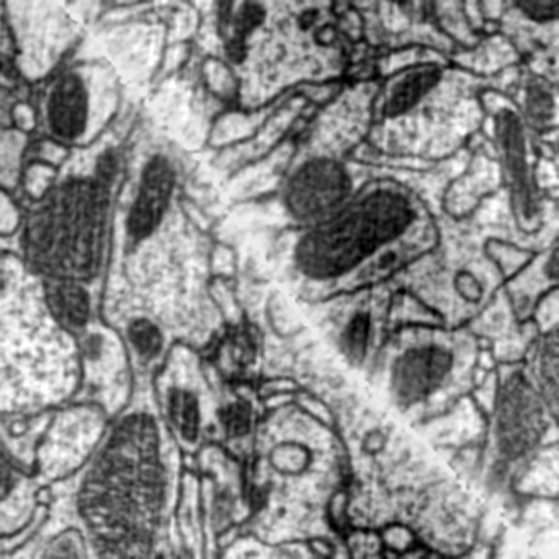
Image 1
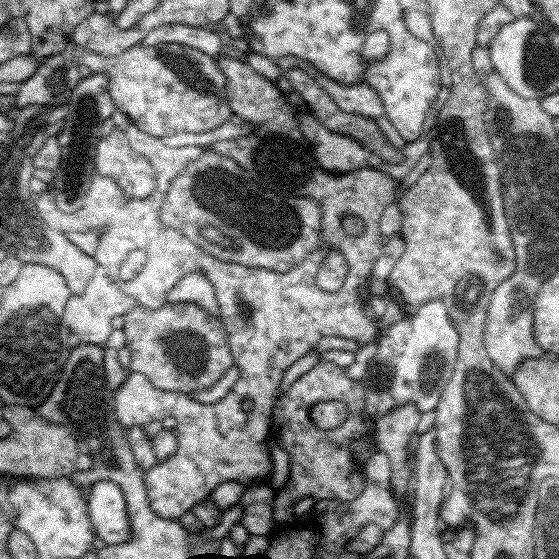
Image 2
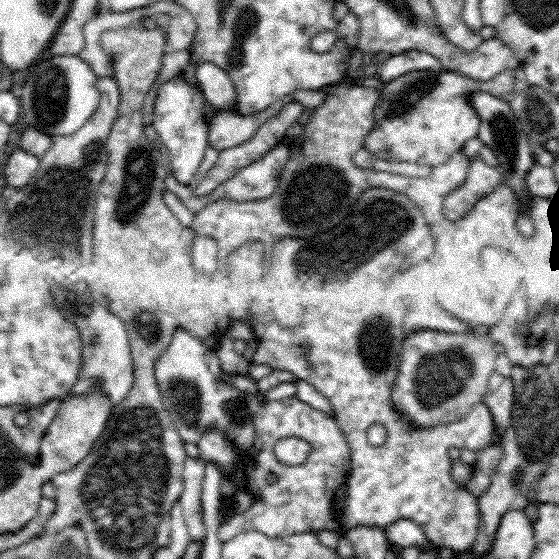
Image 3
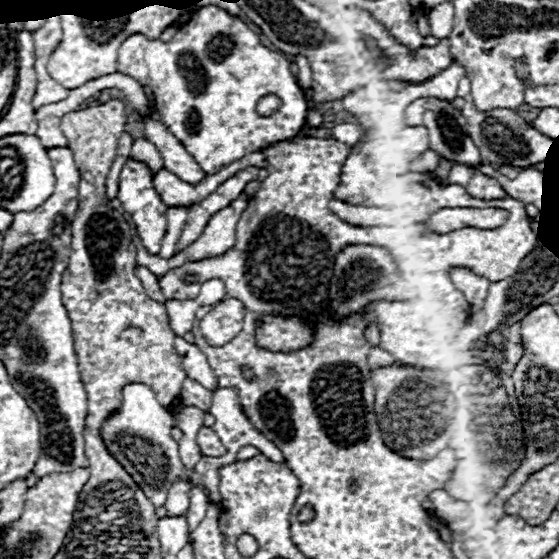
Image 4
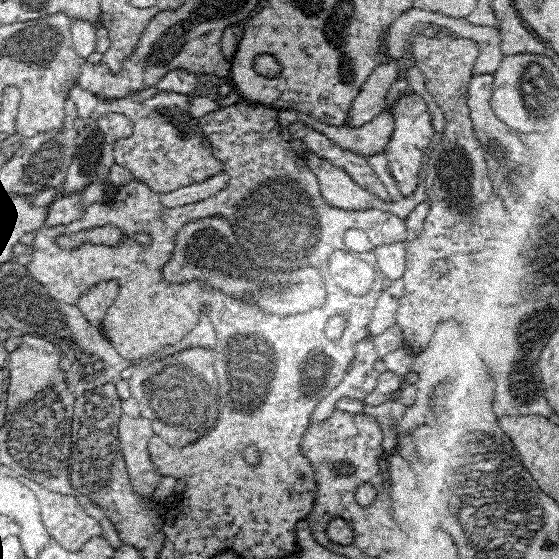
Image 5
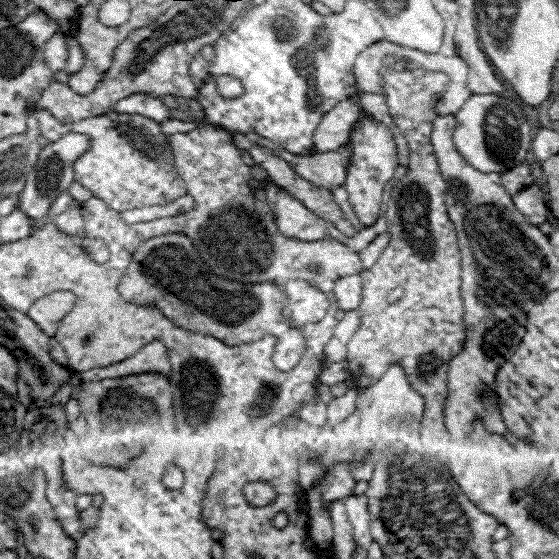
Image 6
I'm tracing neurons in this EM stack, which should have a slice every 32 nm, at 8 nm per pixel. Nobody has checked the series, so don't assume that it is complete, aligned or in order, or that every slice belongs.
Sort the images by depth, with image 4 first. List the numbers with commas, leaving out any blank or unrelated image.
4, 5, 6, 3, 1, 2

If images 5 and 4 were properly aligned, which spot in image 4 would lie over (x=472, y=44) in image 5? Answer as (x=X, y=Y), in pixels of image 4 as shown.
(x=64, y=119)

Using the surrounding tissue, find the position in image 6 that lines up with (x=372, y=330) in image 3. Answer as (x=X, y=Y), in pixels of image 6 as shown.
(x=202, y=375)

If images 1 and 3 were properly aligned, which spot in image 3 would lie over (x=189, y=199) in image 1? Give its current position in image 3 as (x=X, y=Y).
(x=171, y=193)

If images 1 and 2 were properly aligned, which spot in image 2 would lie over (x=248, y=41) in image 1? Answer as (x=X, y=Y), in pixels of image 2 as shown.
(x=344, y=12)

